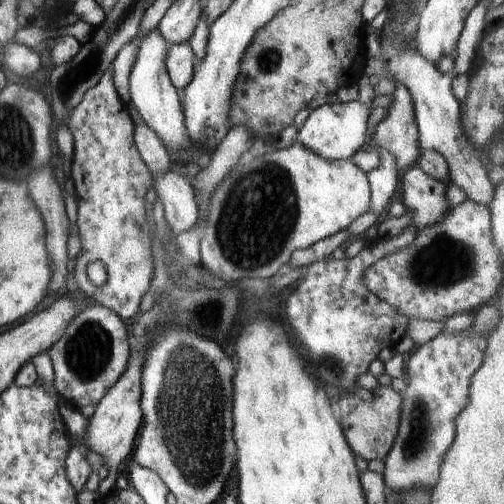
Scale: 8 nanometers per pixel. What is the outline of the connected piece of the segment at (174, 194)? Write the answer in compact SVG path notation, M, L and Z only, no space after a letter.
M168 171L156 179L152 199L162 201L170 232L185 233L197 224L199 208L188 178Z

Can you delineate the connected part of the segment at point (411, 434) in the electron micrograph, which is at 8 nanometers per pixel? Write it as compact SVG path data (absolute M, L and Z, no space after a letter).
M474 329L442 331L430 342L415 347L406 361L407 388L402 395L398 432L384 460L384 482L395 493L414 488L432 490L438 482L438 470L448 448L454 442L454 420L468 406L470 378L480 368L486 350L486 338Z

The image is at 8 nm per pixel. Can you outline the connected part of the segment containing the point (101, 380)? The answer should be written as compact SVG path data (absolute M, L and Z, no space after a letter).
M85 304L49 354L55 372L54 387L59 396L76 408L88 404L96 406L118 382L131 358L127 326L106 307Z

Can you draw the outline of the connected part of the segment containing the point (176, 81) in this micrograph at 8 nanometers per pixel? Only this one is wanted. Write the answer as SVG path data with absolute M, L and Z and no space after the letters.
M190 43L168 46L165 56L168 76L176 90L185 88L192 80L194 65L196 64L195 54Z

